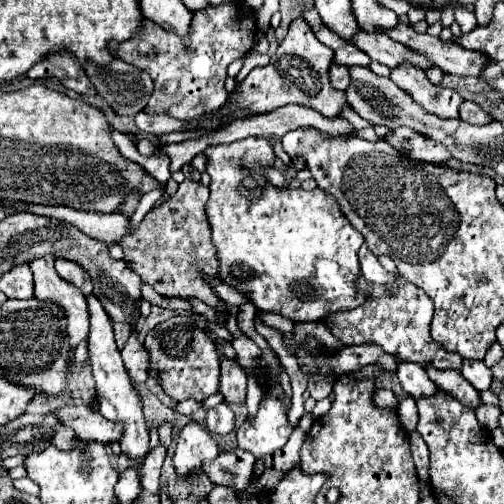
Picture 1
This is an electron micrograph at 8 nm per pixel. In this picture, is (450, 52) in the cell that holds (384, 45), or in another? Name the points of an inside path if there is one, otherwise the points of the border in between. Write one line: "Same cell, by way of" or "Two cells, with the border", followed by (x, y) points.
Two cells, with the border (385, 33), (392, 40), (401, 42), (408, 48), (413, 48), (416, 52), (421, 52), (423, 55), (428, 56), (430, 60), (434, 61), (435, 65)

